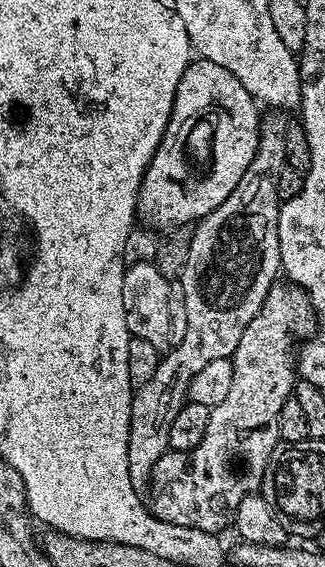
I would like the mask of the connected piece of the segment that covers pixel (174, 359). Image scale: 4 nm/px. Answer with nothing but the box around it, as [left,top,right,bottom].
[128,110,287,494]

